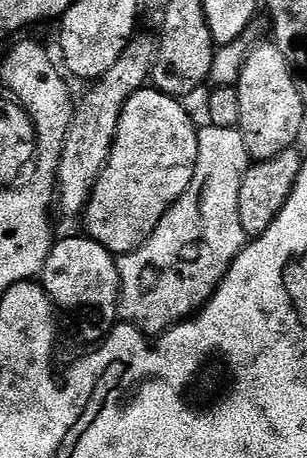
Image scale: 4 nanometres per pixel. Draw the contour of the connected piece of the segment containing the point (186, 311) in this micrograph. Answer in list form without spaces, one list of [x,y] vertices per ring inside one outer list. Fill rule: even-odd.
[[[206,124],[198,128],[199,159],[195,163],[195,175],[187,191],[169,209],[167,215],[155,227],[155,231],[135,253],[123,253],[119,257],[121,271],[121,300],[119,317],[122,322],[132,323],[144,331],[149,325],[162,325],[168,329],[178,321],[196,314],[201,306],[213,298],[213,292],[227,275],[231,263],[247,244],[243,223],[239,223],[239,186],[251,164],[245,149],[240,128],[228,129]]]

